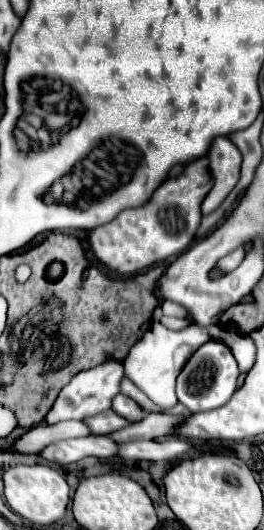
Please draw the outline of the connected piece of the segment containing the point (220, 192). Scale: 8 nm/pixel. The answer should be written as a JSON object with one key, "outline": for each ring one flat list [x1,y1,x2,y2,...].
{"outline":[[227,137,215,139,211,143,207,157,209,157,209,171,213,177,213,189,207,193,201,205,203,215,213,213,225,201,225,197,237,185,241,169,241,153]]}

